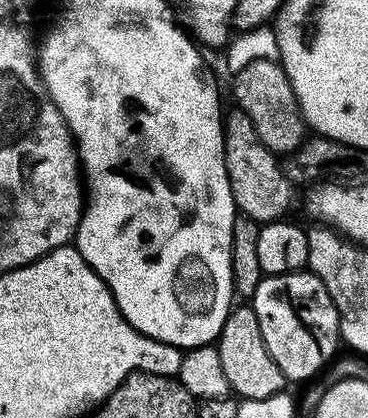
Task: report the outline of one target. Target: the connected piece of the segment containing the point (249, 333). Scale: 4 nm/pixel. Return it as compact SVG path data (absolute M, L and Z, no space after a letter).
M252 304L239 305L230 308L215 342L215 348L219 351L219 360L223 363L223 371L227 374L230 390L238 398L247 401L267 399L276 393L286 392L285 376L283 371L279 371L275 359L271 359L271 351L267 351L267 343L263 343L263 331L259 331L259 319L255 319Z

